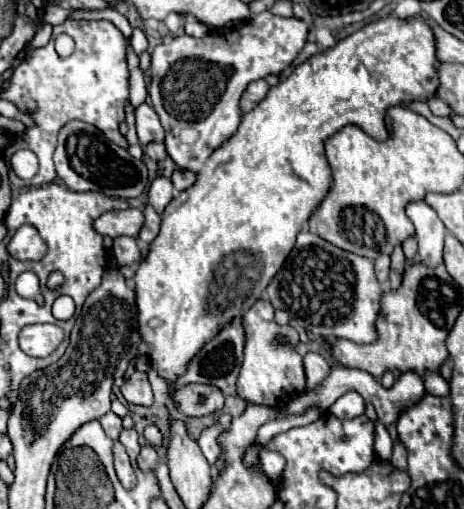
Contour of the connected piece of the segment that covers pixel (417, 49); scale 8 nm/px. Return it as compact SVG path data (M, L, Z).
M385 17L385 19L373 21L373 23L365 25L363 29L351 33L349 37L345 37L335 47L327 49L325 53L317 53L317 55L309 57L285 81L281 81L279 85L271 87L267 97L251 113L243 115L237 133L233 137L229 137L225 143L221 143L211 153L211 157L205 161L203 169L197 173L195 183L189 189L181 191L179 197L175 197L165 207L163 221L161 221L161 231L155 237L155 241L149 245L149 253L147 253L147 257L143 259L143 263L139 265L139 269L135 273L135 305L137 305L139 335L141 335L143 343L147 343L151 347L149 349L149 359L155 365L155 369L157 369L161 379L165 379L173 387L177 377L187 371L187 365L191 363L191 359L203 349L203 345L207 341L211 341L211 331L213 331L213 337L215 337L235 317L241 317L243 313L247 313L247 309L263 295L263 291L267 289L267 285L271 283L275 273L281 269L283 261L287 259L287 255L291 253L291 249L295 245L297 233L303 229L303 219L309 219L309 215L315 211L315 207L325 197L327 189L331 187L331 169L329 169L329 163L325 159L323 141L329 135L337 133L341 127L349 125L349 123L359 125L367 135L375 137L377 141L387 139L385 109L391 107L391 105L403 105L403 103L409 103L409 101L423 101L427 97L433 97L435 95L435 85L439 85L439 81L435 77L435 65L439 65L439 61L435 57L435 39L433 39L429 23L423 17L413 17L413 19Z

